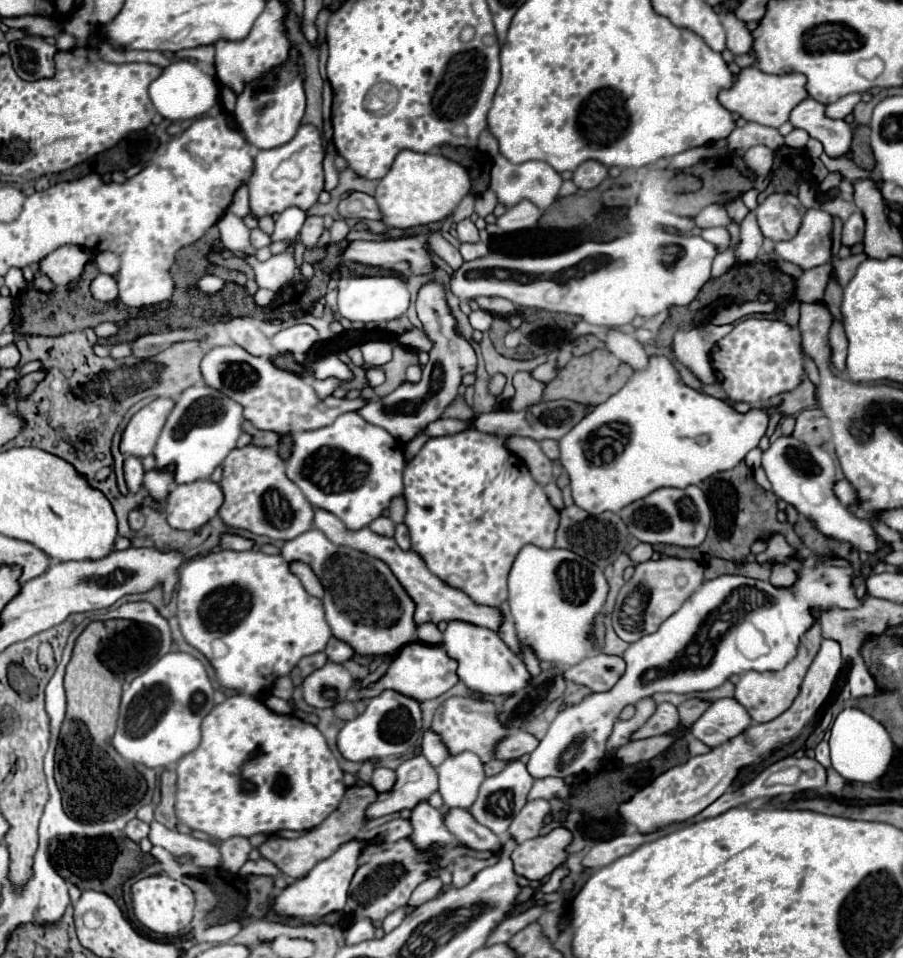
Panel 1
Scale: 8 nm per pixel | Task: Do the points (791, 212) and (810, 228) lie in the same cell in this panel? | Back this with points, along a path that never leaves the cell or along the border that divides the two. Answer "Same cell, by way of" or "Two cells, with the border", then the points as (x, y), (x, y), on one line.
Two cells, with the border (772, 244), (774, 242), (793, 239), (793, 237), (795, 237), (795, 235), (799, 232), (803, 217), (806, 215), (806, 212), (808, 210)

